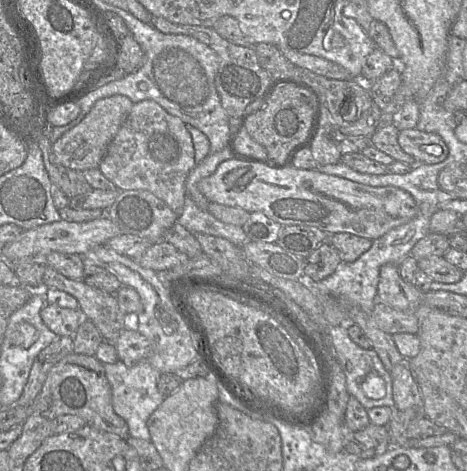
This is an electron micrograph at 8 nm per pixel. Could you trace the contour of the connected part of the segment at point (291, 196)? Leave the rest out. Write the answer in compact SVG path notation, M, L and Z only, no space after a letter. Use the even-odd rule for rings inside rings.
M225 160L213 174L198 182L209 202L262 212L282 226L314 226L328 235L350 233L375 240L411 221L418 213L413 196L394 186L373 187L317 169L271 168L260 163Z

